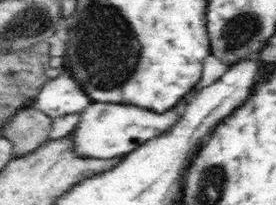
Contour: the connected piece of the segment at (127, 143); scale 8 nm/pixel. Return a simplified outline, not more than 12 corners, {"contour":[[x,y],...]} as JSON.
{"contour":[[92,103],[71,132],[78,157],[125,156],[166,131],[162,114]]}

